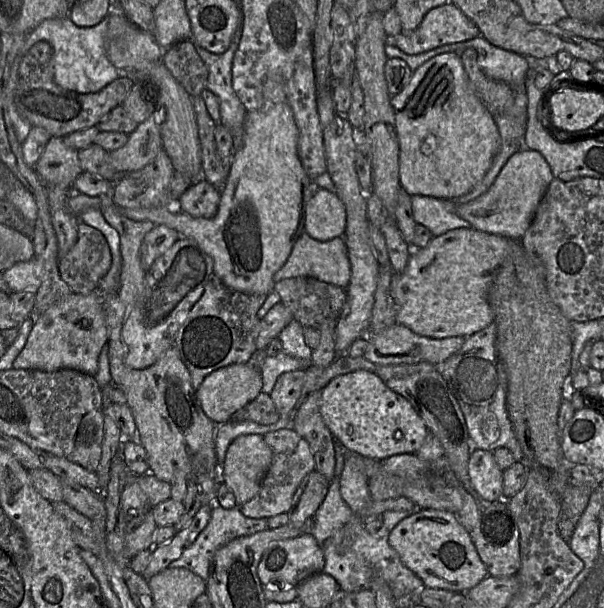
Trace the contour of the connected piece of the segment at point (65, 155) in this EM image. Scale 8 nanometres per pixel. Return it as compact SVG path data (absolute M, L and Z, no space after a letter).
M51 137L34 169L45 184L60 187L71 187L83 172L78 150L68 147L62 137Z

